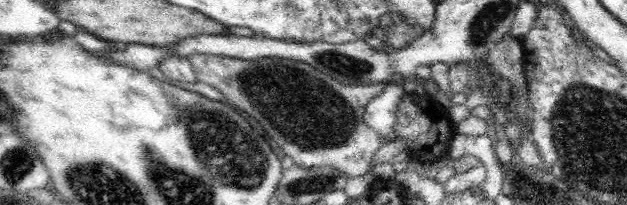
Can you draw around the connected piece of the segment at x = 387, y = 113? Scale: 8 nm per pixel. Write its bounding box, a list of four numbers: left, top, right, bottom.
[364,83,404,145]

